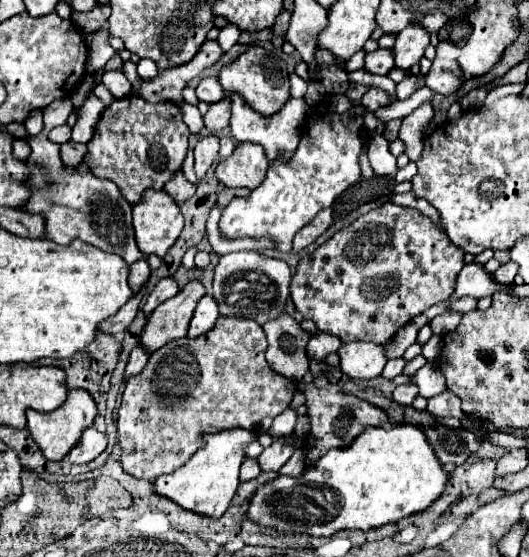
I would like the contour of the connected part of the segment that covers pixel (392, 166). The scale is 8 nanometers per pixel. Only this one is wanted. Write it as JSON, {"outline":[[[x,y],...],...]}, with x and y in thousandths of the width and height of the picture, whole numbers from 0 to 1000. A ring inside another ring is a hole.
{"outline":[[[724,242],[705,246],[705,253],[698,253],[694,264],[694,278],[701,289],[701,300],[713,314],[747,314],[750,311],[750,285],[747,278],[735,271],[735,253]]]}

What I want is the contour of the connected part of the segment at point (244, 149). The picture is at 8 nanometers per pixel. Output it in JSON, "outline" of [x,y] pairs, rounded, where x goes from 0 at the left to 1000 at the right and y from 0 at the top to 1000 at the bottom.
{"outline":[[[456,257],[444,264],[440,278],[418,289],[406,303],[410,321],[429,336],[467,336],[482,339],[509,300],[505,282],[497,282],[493,260]]]}

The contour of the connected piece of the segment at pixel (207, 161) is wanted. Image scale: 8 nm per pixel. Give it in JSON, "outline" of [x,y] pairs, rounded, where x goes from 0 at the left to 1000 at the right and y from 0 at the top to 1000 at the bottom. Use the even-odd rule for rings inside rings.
{"outline":[[[380,242],[369,260],[369,314],[372,321],[384,321],[391,303],[414,285],[414,246],[410,242]]]}

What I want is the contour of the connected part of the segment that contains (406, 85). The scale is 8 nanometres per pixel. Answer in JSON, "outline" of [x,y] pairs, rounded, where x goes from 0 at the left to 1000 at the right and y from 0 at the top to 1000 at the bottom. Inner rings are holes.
{"outline":[[[773,135],[773,138],[766,138],[758,149],[750,149],[750,178],[769,178],[777,167],[784,167],[784,160],[788,160],[788,142],[792,142],[796,135]]]}

